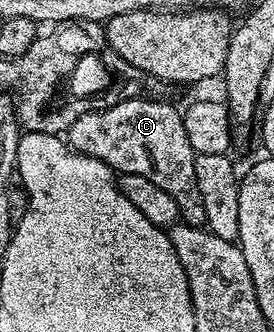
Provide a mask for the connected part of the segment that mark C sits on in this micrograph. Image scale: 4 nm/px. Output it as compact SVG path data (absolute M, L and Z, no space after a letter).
M121 99L110 107L98 106L91 113L83 113L83 117L79 117L79 121L75 121L75 125L69 127L67 142L73 150L103 161L115 173L141 174L149 178L175 199L180 218L186 224L193 227L204 224L203 197L199 197L199 181L195 181L195 152L191 149L191 141L187 141L185 116L180 110L176 111L171 104L164 103L161 99Z

